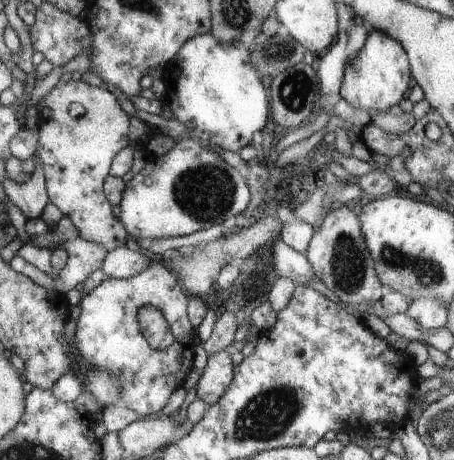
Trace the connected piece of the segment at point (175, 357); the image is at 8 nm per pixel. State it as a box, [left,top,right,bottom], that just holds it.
[74,257,194,418]

